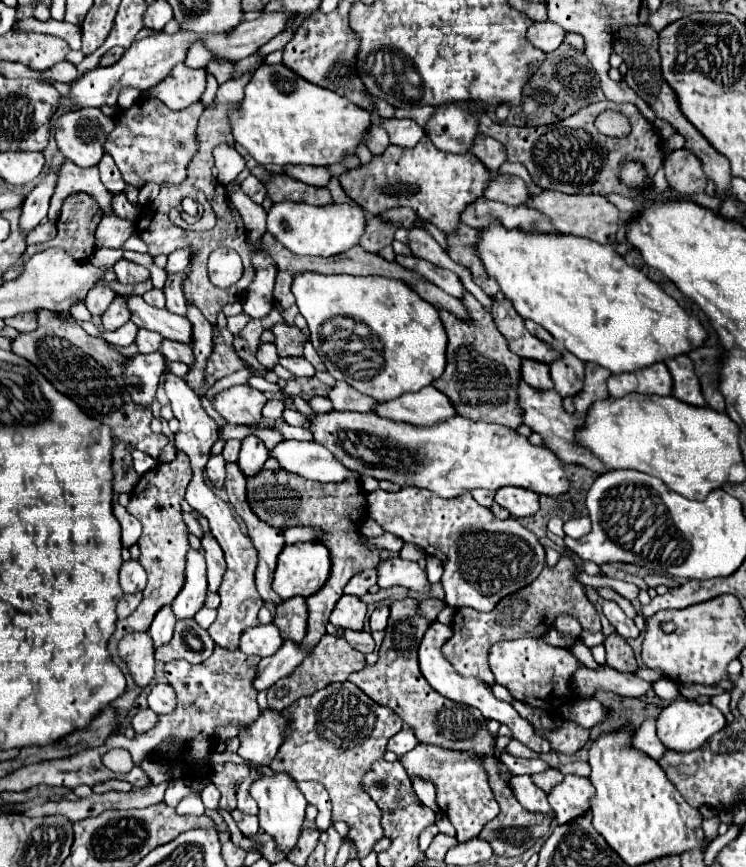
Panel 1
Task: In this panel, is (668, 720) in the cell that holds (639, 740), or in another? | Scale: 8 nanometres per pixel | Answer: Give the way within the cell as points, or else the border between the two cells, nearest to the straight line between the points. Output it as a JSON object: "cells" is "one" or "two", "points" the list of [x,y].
{"cells":"two","points":[[656,720],[657,736],[659,737],[659,740],[661,740],[661,742],[664,744],[664,747],[668,749]]}

